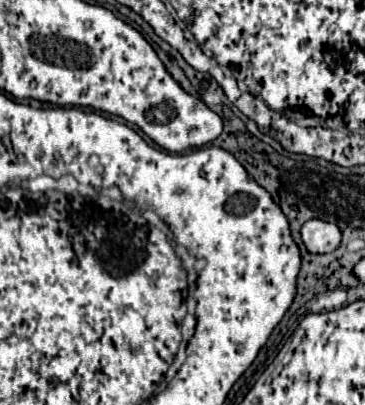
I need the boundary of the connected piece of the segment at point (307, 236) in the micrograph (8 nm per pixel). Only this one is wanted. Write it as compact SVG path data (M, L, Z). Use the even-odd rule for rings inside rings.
M309 219L301 227L301 239L309 253L331 253L341 243L341 231L333 223L321 219Z

